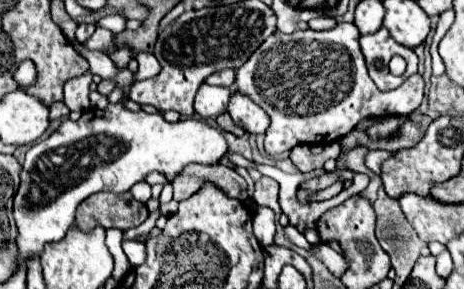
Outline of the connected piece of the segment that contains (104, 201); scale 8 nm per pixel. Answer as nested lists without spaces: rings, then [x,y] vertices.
[[[96,193],[84,199],[76,211],[76,225],[84,231],[102,225],[130,229],[144,223],[148,217],[148,209],[144,203],[136,201],[130,193]]]

